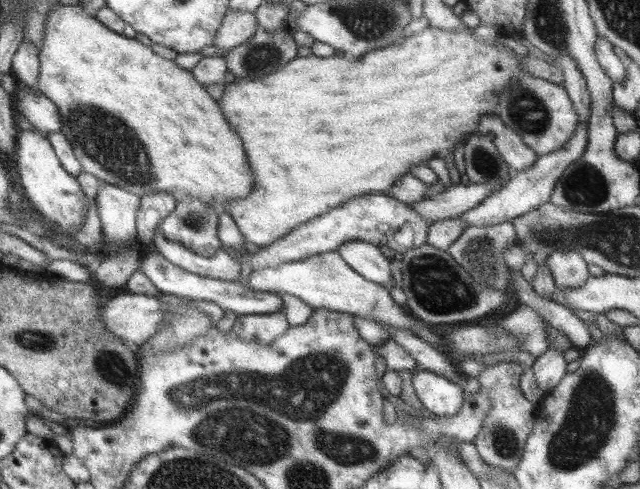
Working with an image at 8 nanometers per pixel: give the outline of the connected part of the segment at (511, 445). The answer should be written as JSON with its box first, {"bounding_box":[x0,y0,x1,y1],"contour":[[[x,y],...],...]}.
{"bounding_box":[472,362,536,472],"contour":[[[498,362],[496,365],[484,366],[478,373],[477,380],[479,388],[490,400],[490,409],[482,419],[482,426],[478,434],[472,440],[478,456],[490,467],[498,467],[512,472],[518,465],[520,455],[534,425],[536,417],[534,406],[522,396],[519,387],[524,366],[516,362]]]}

